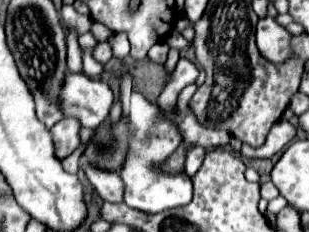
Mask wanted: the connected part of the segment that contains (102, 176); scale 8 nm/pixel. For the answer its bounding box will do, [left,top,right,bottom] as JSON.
[83,164,123,202]

